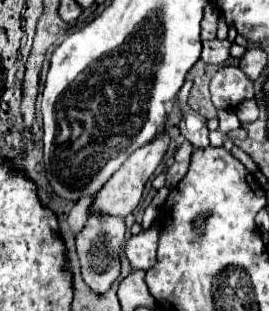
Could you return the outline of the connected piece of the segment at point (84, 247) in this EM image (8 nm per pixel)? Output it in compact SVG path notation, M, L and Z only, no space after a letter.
M90 216L84 230L76 236L76 250L78 250L78 258L82 264L82 278L84 282L90 286L90 290L98 292L106 292L110 290L110 286L114 284L114 280L120 274L120 246L124 242L124 218L118 216L110 216L110 218L96 218Z

